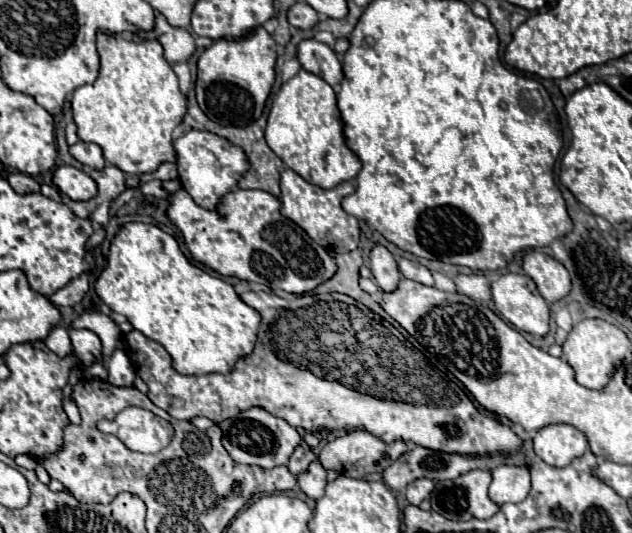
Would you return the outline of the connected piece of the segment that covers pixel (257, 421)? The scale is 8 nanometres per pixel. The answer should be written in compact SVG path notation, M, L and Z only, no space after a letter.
M249 408L239 416L221 422L219 428L223 432L221 442L235 462L255 464L261 468L275 468L287 464L293 450L301 444L301 436L293 426L289 426L283 418L277 418L263 408Z

